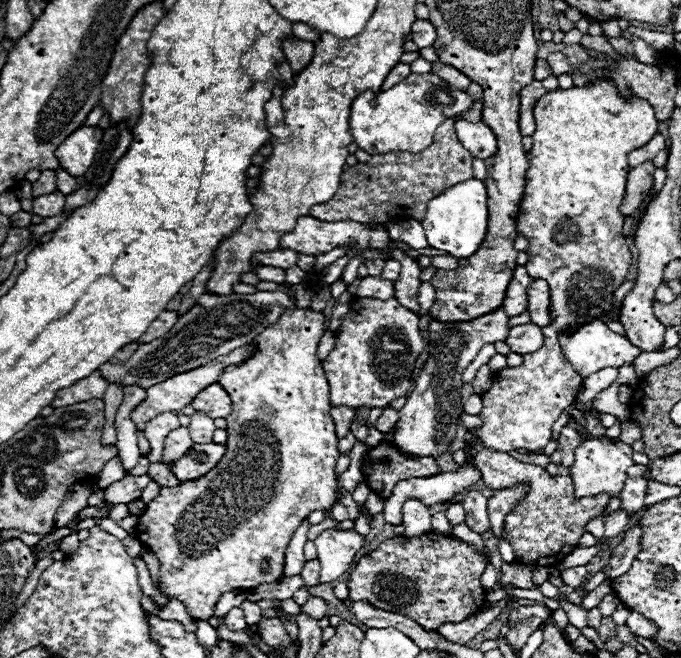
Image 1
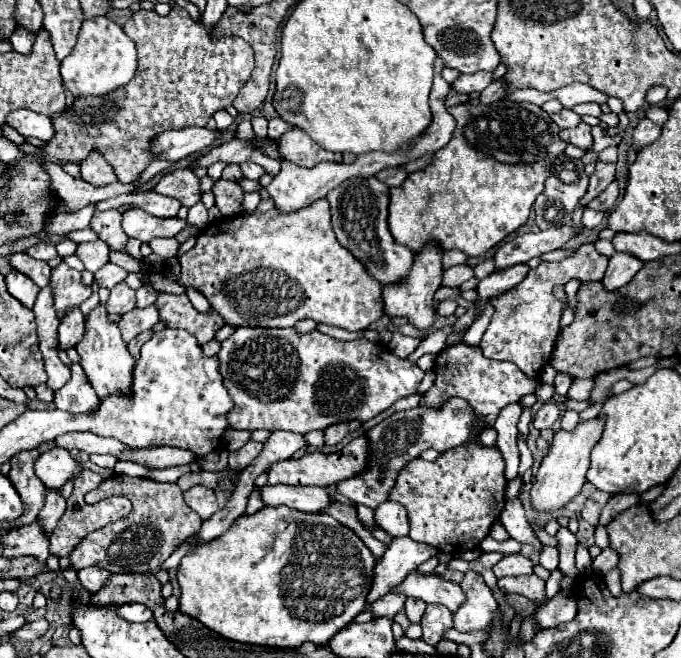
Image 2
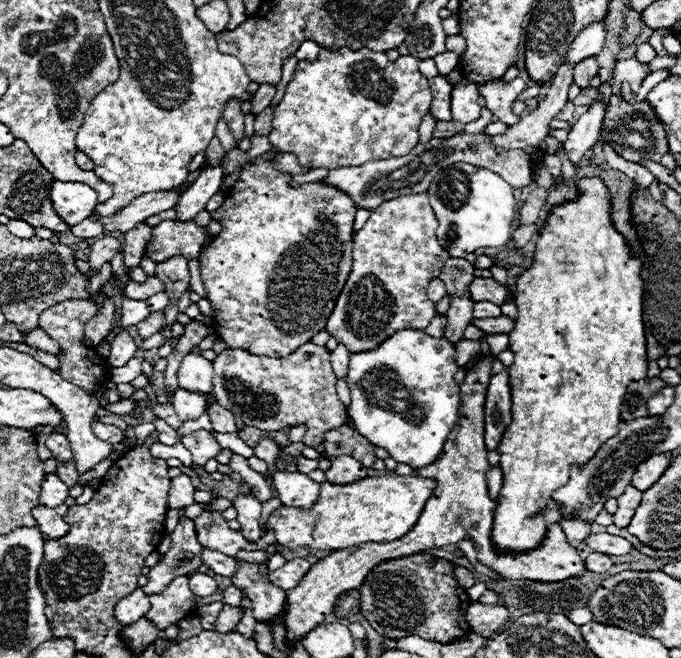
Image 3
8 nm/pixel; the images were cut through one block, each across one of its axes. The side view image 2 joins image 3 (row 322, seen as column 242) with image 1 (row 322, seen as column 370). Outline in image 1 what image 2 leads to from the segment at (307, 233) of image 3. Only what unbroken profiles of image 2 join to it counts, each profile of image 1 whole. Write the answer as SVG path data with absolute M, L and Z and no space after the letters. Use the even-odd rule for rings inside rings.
M310 308L288 310L274 326L264 330L254 340L258 354L240 366L230 366L218 380L232 398L232 412L226 418L226 454L220 464L198 480L180 482L176 488L160 488L160 494L138 516L134 536L160 560L160 590L184 602L188 614L196 620L208 620L218 596L224 592L246 590L282 578L284 552L296 528L310 512L328 510L336 504L334 466L340 450L330 418L330 388L316 356L322 334L324 314ZM262 558L270 558L268 574L260 570Z

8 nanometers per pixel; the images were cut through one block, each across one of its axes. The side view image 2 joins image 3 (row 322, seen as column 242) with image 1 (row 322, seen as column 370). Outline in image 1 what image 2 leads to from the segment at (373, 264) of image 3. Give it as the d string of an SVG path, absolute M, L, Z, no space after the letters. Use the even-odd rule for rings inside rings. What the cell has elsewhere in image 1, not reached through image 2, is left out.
M378 298L354 300L336 332L334 350L322 362L332 406L390 406L412 386L414 364L422 348L424 340L418 330L418 314L398 302L388 304Z

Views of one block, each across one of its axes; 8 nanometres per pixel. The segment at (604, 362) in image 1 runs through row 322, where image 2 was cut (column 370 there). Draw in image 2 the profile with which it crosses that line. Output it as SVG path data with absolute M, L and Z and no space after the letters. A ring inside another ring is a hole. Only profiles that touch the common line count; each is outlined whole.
M408 536L394 538L384 556L376 562L372 588L368 592L368 604L386 596L392 588L402 584L410 572L414 572L422 562L436 554L438 550L424 542L414 542Z

